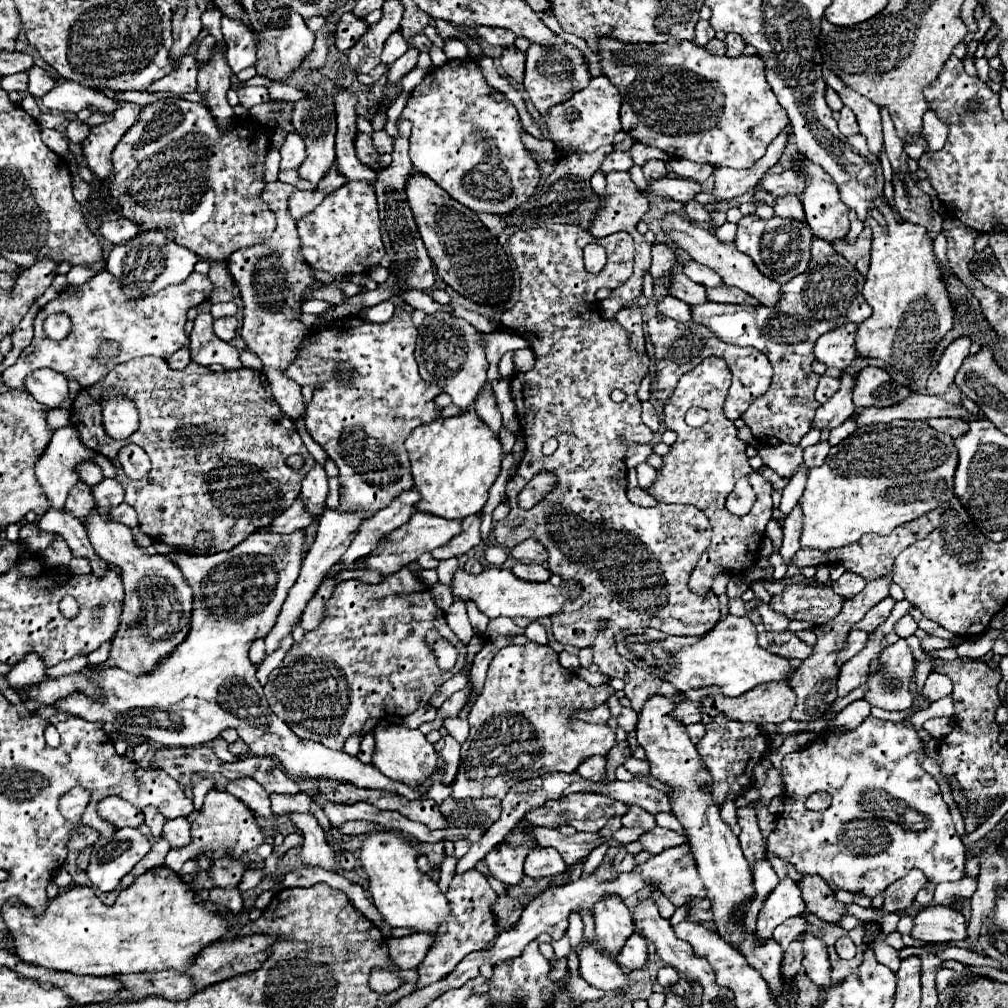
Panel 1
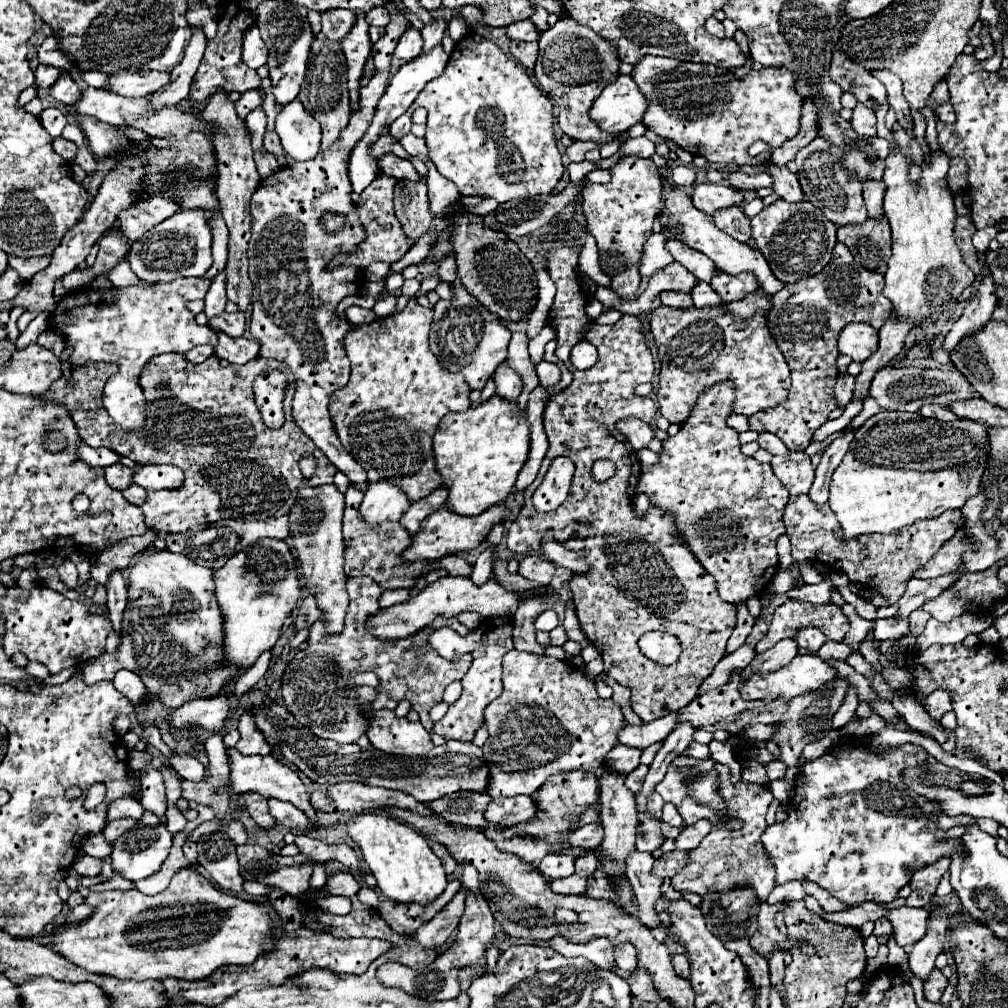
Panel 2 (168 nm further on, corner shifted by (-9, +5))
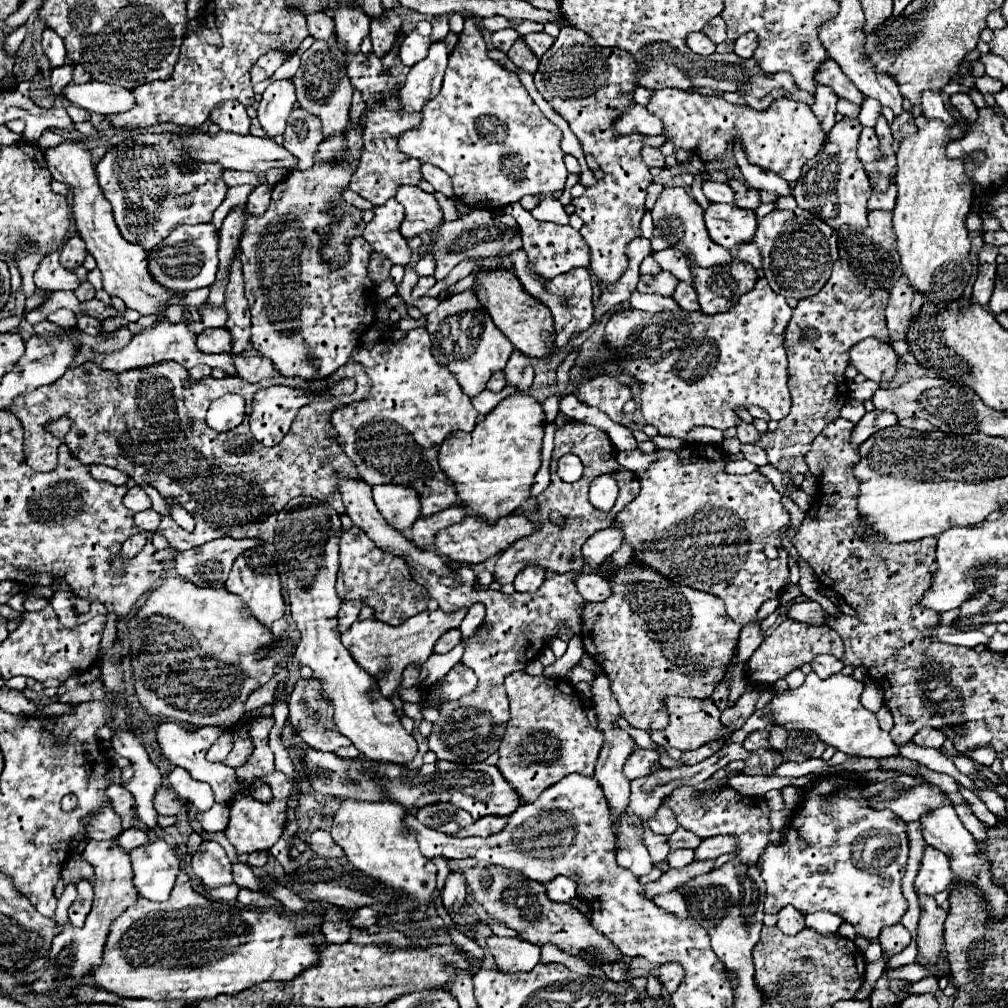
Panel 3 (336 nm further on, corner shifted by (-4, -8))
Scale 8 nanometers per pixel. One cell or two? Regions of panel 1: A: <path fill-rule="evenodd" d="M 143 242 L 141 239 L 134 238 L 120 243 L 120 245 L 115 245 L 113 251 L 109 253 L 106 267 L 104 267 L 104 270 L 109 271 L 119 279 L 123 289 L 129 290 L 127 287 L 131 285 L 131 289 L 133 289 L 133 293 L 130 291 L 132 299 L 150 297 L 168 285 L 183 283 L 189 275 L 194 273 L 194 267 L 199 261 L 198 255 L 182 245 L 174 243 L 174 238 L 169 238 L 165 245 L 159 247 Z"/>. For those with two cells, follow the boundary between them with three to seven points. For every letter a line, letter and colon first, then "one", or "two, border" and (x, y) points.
A: one

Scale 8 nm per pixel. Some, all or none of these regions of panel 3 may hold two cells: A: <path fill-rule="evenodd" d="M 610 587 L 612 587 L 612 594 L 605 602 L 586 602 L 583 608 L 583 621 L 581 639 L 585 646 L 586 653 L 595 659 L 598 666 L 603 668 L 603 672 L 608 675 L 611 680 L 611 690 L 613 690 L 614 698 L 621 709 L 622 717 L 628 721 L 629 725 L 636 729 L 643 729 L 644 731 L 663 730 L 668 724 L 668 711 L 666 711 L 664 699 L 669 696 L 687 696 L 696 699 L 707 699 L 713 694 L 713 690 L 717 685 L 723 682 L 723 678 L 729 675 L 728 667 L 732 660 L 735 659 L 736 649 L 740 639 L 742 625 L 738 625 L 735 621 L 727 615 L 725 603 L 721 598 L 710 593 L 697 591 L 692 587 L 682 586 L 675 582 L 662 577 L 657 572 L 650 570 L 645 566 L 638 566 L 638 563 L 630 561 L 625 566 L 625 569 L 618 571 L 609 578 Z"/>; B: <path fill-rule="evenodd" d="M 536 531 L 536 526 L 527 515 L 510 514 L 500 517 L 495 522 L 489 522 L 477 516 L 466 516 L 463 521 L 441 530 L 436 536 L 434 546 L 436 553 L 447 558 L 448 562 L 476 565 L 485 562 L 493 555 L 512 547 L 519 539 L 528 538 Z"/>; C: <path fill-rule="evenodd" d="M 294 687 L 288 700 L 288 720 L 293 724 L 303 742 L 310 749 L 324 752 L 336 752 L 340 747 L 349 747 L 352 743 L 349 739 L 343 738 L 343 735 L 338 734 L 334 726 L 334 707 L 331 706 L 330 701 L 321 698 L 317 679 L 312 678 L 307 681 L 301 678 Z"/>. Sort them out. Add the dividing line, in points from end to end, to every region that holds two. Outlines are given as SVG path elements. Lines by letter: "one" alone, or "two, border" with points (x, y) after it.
A: one
B: one
C: one

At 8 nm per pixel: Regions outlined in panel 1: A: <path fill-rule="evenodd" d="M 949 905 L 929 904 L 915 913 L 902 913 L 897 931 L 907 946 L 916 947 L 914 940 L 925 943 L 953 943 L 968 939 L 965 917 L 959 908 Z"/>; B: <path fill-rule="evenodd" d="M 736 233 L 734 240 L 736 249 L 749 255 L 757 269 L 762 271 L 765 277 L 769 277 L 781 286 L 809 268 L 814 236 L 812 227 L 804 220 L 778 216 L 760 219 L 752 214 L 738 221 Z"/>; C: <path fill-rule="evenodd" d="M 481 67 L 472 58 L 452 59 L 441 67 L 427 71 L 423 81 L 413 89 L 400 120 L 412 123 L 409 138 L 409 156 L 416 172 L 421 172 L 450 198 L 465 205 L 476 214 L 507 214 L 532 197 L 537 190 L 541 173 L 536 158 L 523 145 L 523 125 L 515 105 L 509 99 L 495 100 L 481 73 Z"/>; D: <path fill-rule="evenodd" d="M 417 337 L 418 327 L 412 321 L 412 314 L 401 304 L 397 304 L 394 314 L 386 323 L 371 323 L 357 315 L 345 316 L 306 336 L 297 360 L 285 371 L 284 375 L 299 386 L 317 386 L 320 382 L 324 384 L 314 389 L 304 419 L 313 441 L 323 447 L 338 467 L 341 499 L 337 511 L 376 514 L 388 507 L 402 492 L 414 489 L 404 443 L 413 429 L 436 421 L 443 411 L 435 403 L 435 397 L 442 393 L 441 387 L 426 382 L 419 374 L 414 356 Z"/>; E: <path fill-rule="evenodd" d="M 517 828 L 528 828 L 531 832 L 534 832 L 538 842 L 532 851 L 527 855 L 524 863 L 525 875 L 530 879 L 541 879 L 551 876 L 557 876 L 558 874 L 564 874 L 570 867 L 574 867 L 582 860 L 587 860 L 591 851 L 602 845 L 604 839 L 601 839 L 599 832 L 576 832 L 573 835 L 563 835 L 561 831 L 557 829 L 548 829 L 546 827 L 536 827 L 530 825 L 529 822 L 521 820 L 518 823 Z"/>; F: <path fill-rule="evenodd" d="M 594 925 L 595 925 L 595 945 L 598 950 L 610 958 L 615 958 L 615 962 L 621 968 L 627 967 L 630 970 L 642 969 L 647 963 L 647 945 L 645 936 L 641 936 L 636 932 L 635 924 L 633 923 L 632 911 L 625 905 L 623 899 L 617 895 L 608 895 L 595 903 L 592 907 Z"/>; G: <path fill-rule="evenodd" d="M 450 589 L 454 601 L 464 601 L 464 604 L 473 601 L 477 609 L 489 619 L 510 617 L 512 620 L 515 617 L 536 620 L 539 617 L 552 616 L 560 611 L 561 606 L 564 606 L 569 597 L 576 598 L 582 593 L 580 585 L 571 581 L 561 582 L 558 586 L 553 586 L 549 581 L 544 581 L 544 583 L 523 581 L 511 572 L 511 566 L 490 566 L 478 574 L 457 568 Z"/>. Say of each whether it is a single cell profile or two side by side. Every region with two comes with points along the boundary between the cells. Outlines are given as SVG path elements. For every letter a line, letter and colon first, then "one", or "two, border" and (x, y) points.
A: two, border (913, 913), (910, 935), (914, 939)
B: one
C: one
D: one
E: two, border (539, 845), (551, 846), (568, 867)
F: two, border (635, 932), (625, 941), (615, 958)
G: one

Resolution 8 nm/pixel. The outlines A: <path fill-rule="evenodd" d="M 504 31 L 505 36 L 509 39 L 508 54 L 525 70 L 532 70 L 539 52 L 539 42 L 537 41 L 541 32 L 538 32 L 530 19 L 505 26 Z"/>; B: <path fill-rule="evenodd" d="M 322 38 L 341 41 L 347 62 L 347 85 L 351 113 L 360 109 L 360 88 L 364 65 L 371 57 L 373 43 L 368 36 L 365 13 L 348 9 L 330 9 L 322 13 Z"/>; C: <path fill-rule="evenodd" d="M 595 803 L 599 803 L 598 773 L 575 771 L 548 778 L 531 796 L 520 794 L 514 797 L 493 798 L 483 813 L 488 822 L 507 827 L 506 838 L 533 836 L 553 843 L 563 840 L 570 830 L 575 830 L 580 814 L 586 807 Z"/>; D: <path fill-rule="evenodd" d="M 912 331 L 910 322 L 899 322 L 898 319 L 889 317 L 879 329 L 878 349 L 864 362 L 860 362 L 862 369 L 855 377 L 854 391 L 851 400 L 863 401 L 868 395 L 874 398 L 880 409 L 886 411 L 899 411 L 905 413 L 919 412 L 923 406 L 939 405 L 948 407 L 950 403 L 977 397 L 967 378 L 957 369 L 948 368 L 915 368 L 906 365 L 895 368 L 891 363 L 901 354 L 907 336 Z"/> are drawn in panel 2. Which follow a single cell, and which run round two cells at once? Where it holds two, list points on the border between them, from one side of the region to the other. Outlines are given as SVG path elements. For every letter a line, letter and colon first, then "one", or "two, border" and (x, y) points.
A: two, border (509, 41), (511, 39), (536, 41)
B: two, border (355, 13), (356, 23), (346, 36), (340, 40)
C: two, border (530, 797), (538, 804), (537, 807), (541, 812), (531, 820), (522, 821), (507, 827)
D: two, border (890, 364), (884, 365), (873, 376), (868, 390), (869, 394)

